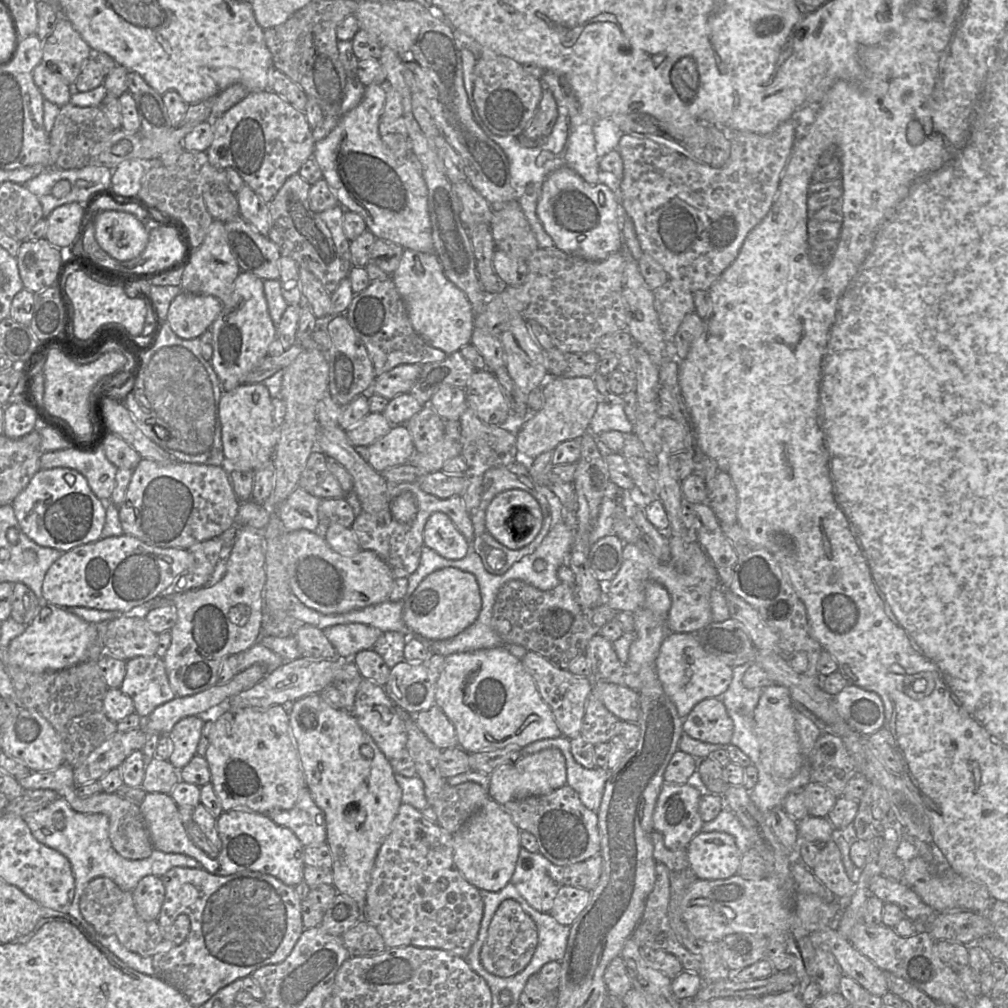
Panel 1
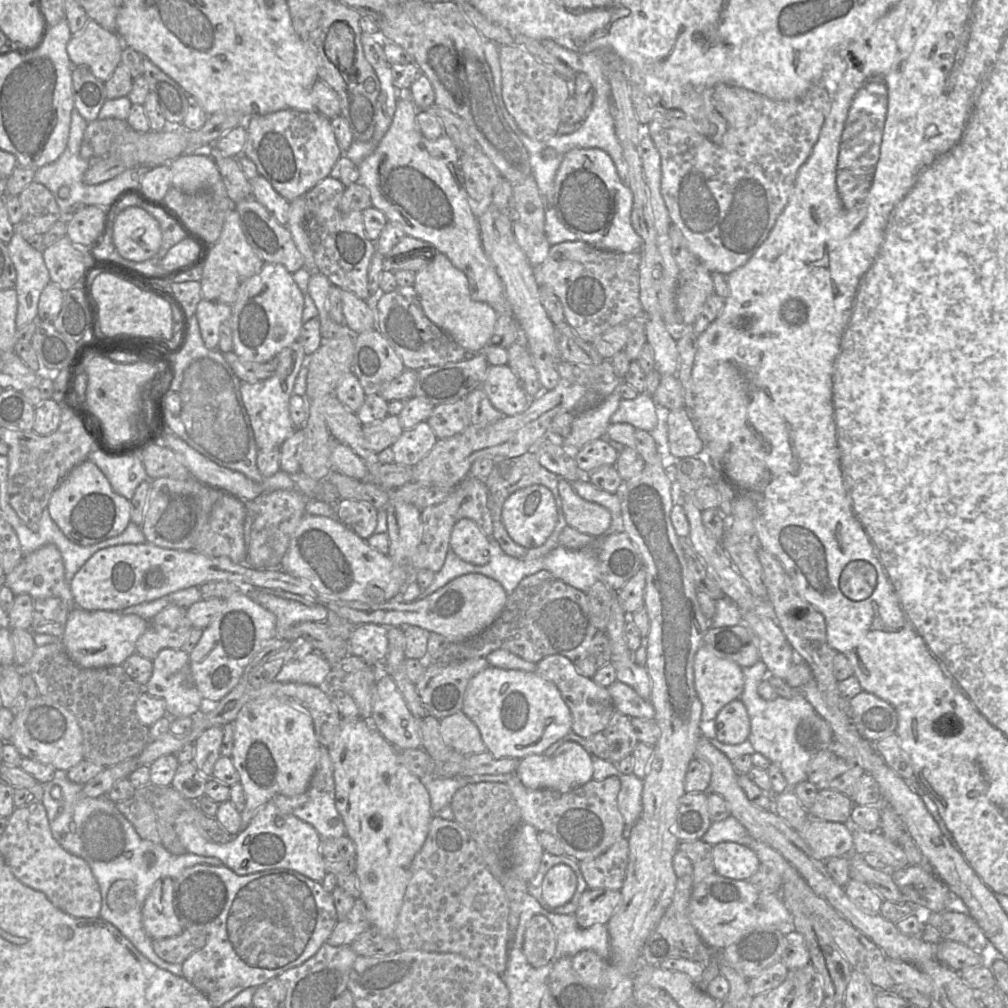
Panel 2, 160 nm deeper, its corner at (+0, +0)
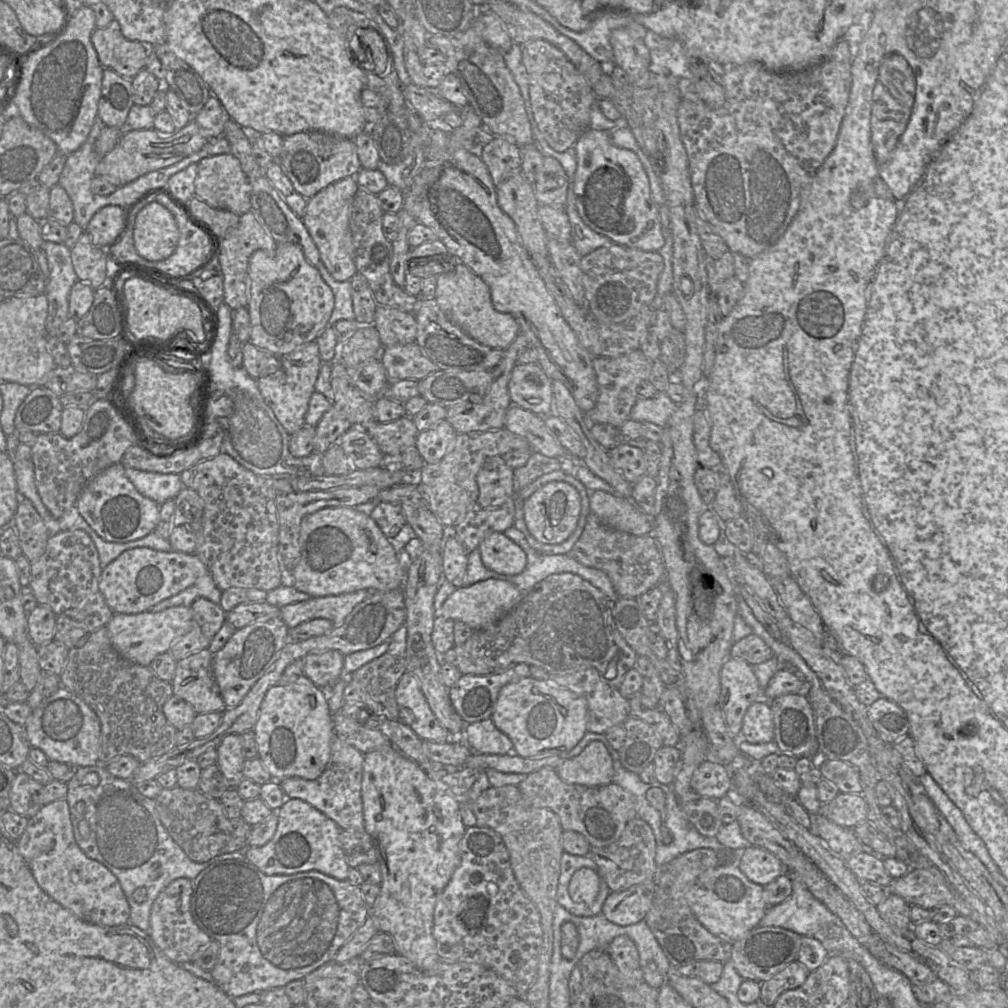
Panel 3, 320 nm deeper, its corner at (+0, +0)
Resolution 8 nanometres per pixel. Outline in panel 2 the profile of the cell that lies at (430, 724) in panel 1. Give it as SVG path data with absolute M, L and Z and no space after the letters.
M463 712L440 719L439 728L444 742L462 755L487 752L478 727Z

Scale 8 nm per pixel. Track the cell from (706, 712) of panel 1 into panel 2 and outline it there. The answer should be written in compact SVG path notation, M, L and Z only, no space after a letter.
M740 699L726 704L714 720L715 739L726 744L740 744L750 734L750 717Z

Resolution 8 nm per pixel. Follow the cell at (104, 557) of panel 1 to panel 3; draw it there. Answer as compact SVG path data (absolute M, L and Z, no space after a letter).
M147 547L133 548L103 567L99 589L115 613L150 612L152 606L192 586L207 572L208 567L195 554L158 551Z

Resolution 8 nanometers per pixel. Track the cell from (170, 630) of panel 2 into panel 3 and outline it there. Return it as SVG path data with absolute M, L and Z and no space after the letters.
M207 599L194 600L190 608L193 614L190 631L167 651L176 661L208 649L214 636L226 622L226 612L223 608Z

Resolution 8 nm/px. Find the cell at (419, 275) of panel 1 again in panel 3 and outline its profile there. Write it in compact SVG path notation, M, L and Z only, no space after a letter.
M464 263L436 276L436 279L434 299L438 306L453 324L477 342L492 348L506 349L520 333L515 318L493 306L488 285Z

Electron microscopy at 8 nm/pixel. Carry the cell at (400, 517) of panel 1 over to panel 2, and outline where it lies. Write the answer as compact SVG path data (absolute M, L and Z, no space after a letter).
M467 476L455 490L441 503L420 510L422 540L412 556L412 566L418 571L429 569L438 572L450 551L450 537L457 521L468 518L489 538L492 536L493 521L487 506L488 490L483 480Z

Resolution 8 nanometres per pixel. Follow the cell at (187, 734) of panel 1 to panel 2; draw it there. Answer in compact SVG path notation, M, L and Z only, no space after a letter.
M214 726L205 730L193 743L195 747L192 763L207 778L212 778L214 765L221 757L223 726Z

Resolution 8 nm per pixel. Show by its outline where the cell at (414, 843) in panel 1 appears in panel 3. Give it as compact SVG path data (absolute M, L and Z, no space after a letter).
M467 827L459 844L461 862L439 895L435 910L433 937L441 960L475 963L510 982L524 998L538 976L545 954L542 917L518 884L510 863L510 854L501 837L487 827Z

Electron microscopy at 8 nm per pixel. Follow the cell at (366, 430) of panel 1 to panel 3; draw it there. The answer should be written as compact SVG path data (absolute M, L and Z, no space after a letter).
M402 416L390 422L378 422L373 419L367 427L367 432L385 457L393 457L413 447L419 431L412 417Z

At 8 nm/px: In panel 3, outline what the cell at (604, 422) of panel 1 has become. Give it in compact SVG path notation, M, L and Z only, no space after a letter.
M658 392L652 398L638 398L630 412L630 418L641 423L651 422L663 428L676 406L667 394Z

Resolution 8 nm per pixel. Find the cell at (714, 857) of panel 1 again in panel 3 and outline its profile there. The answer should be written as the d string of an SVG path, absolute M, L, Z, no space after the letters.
M755 846L743 849L737 865L749 880L762 886L788 873L784 864L773 853Z

